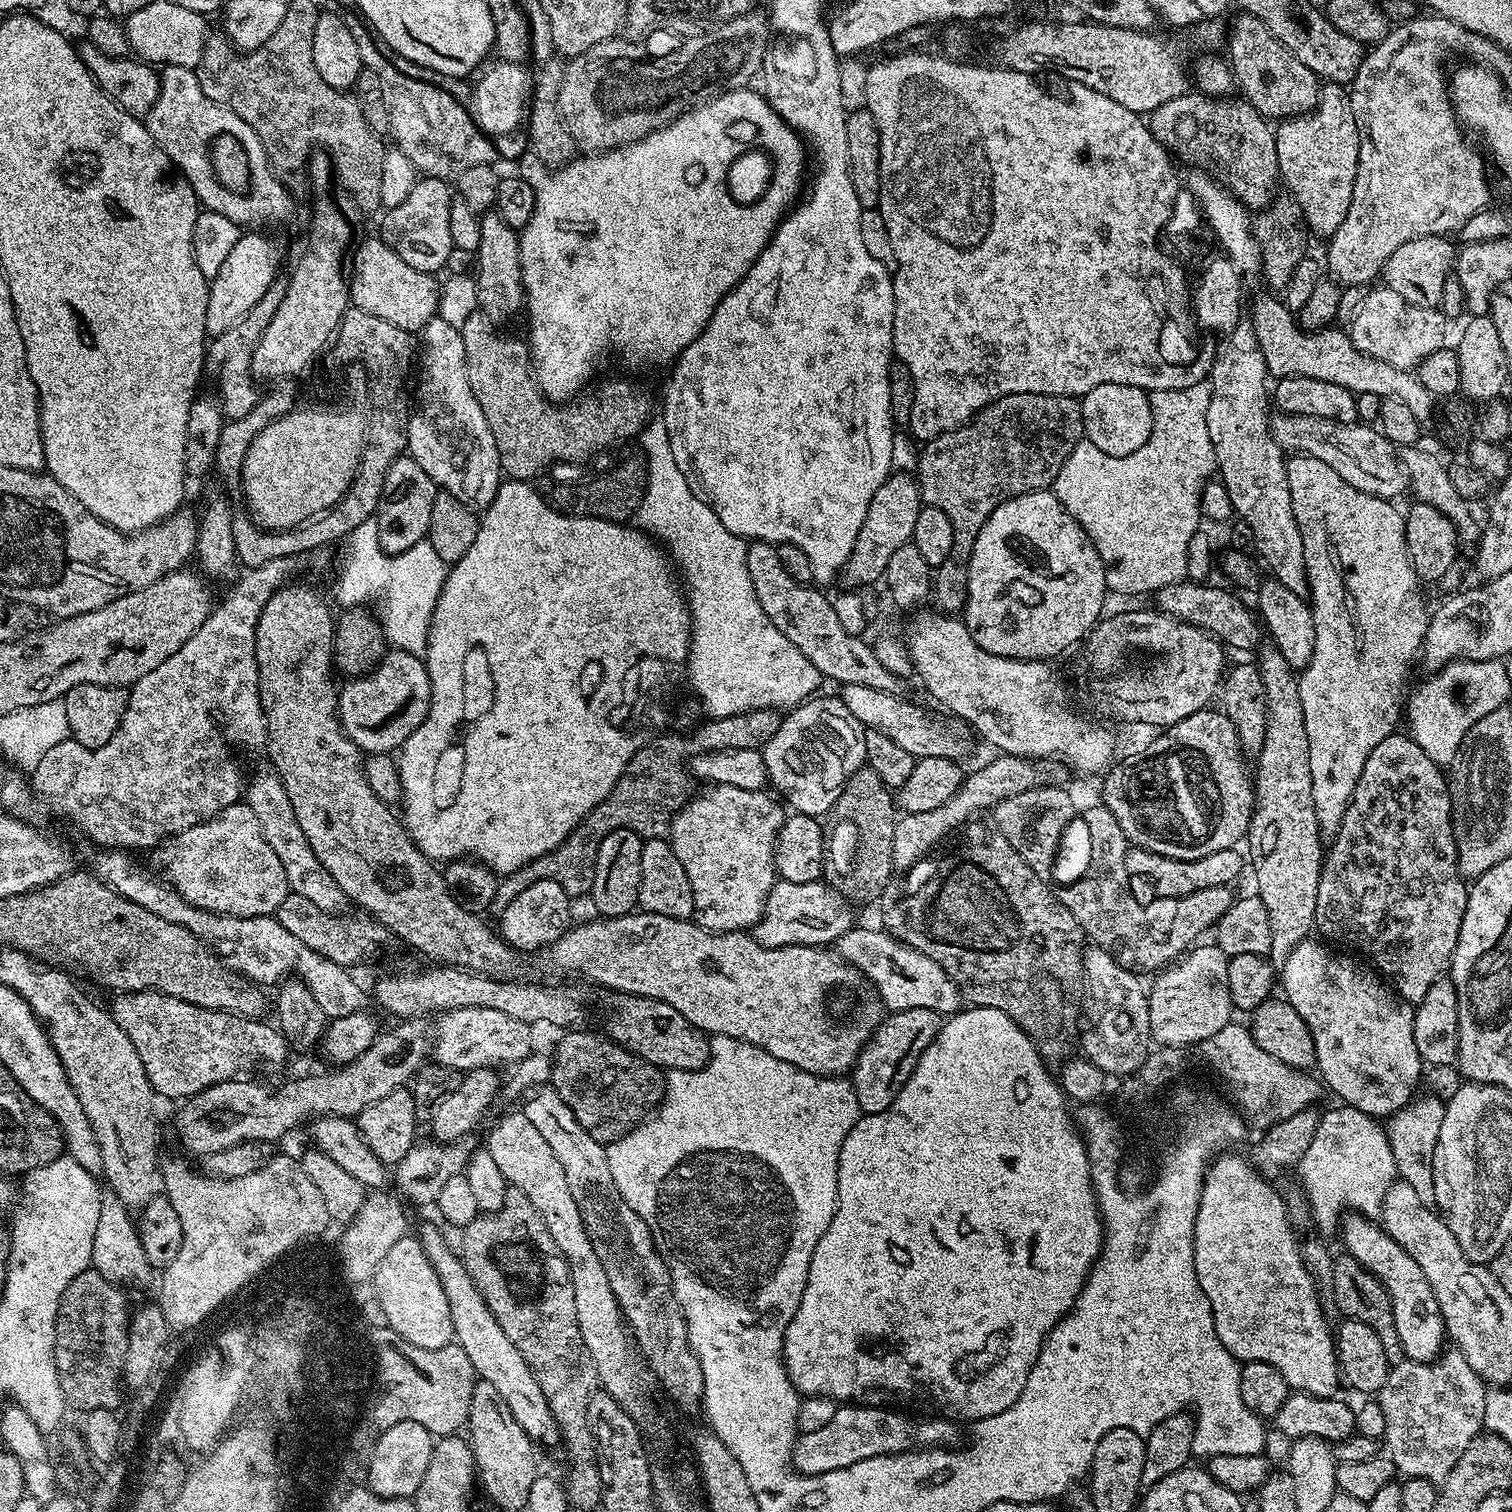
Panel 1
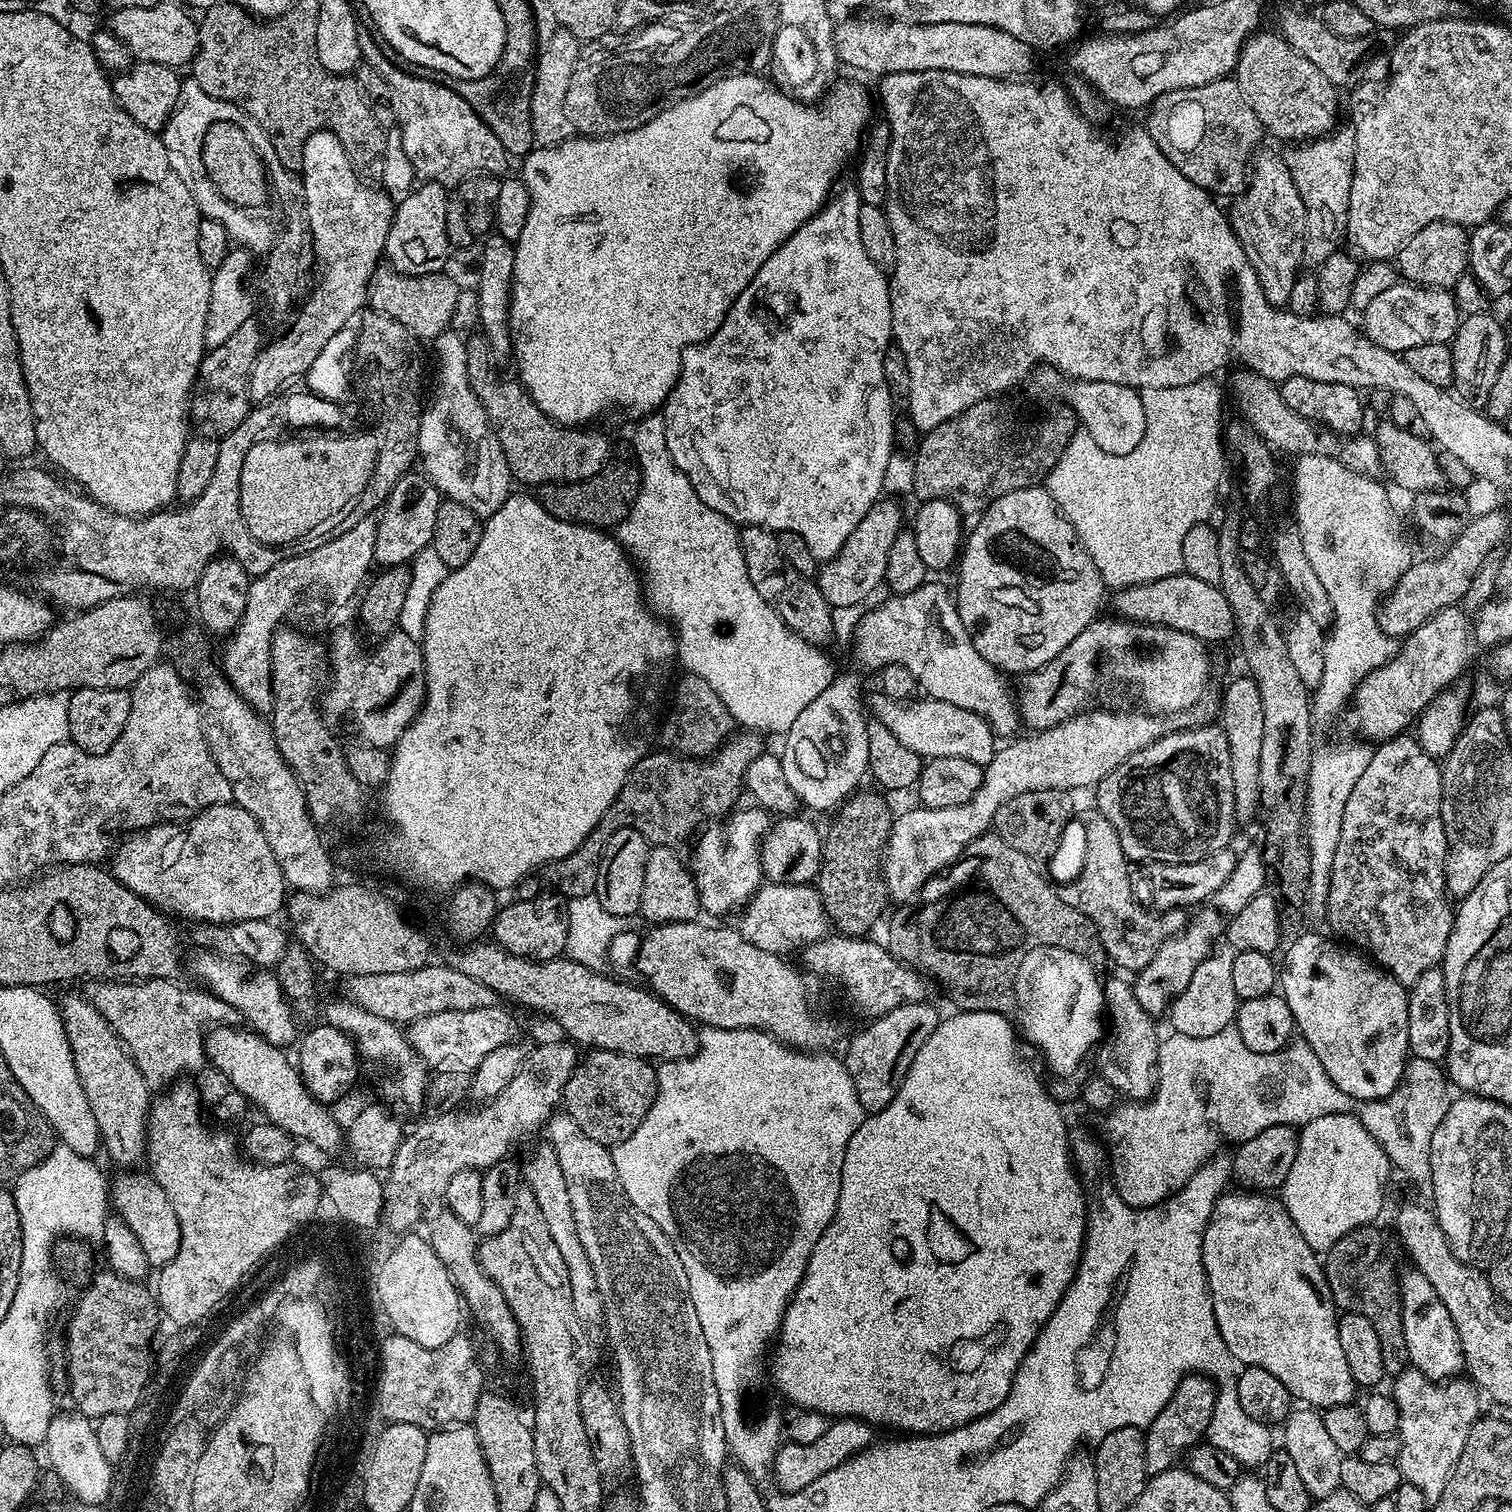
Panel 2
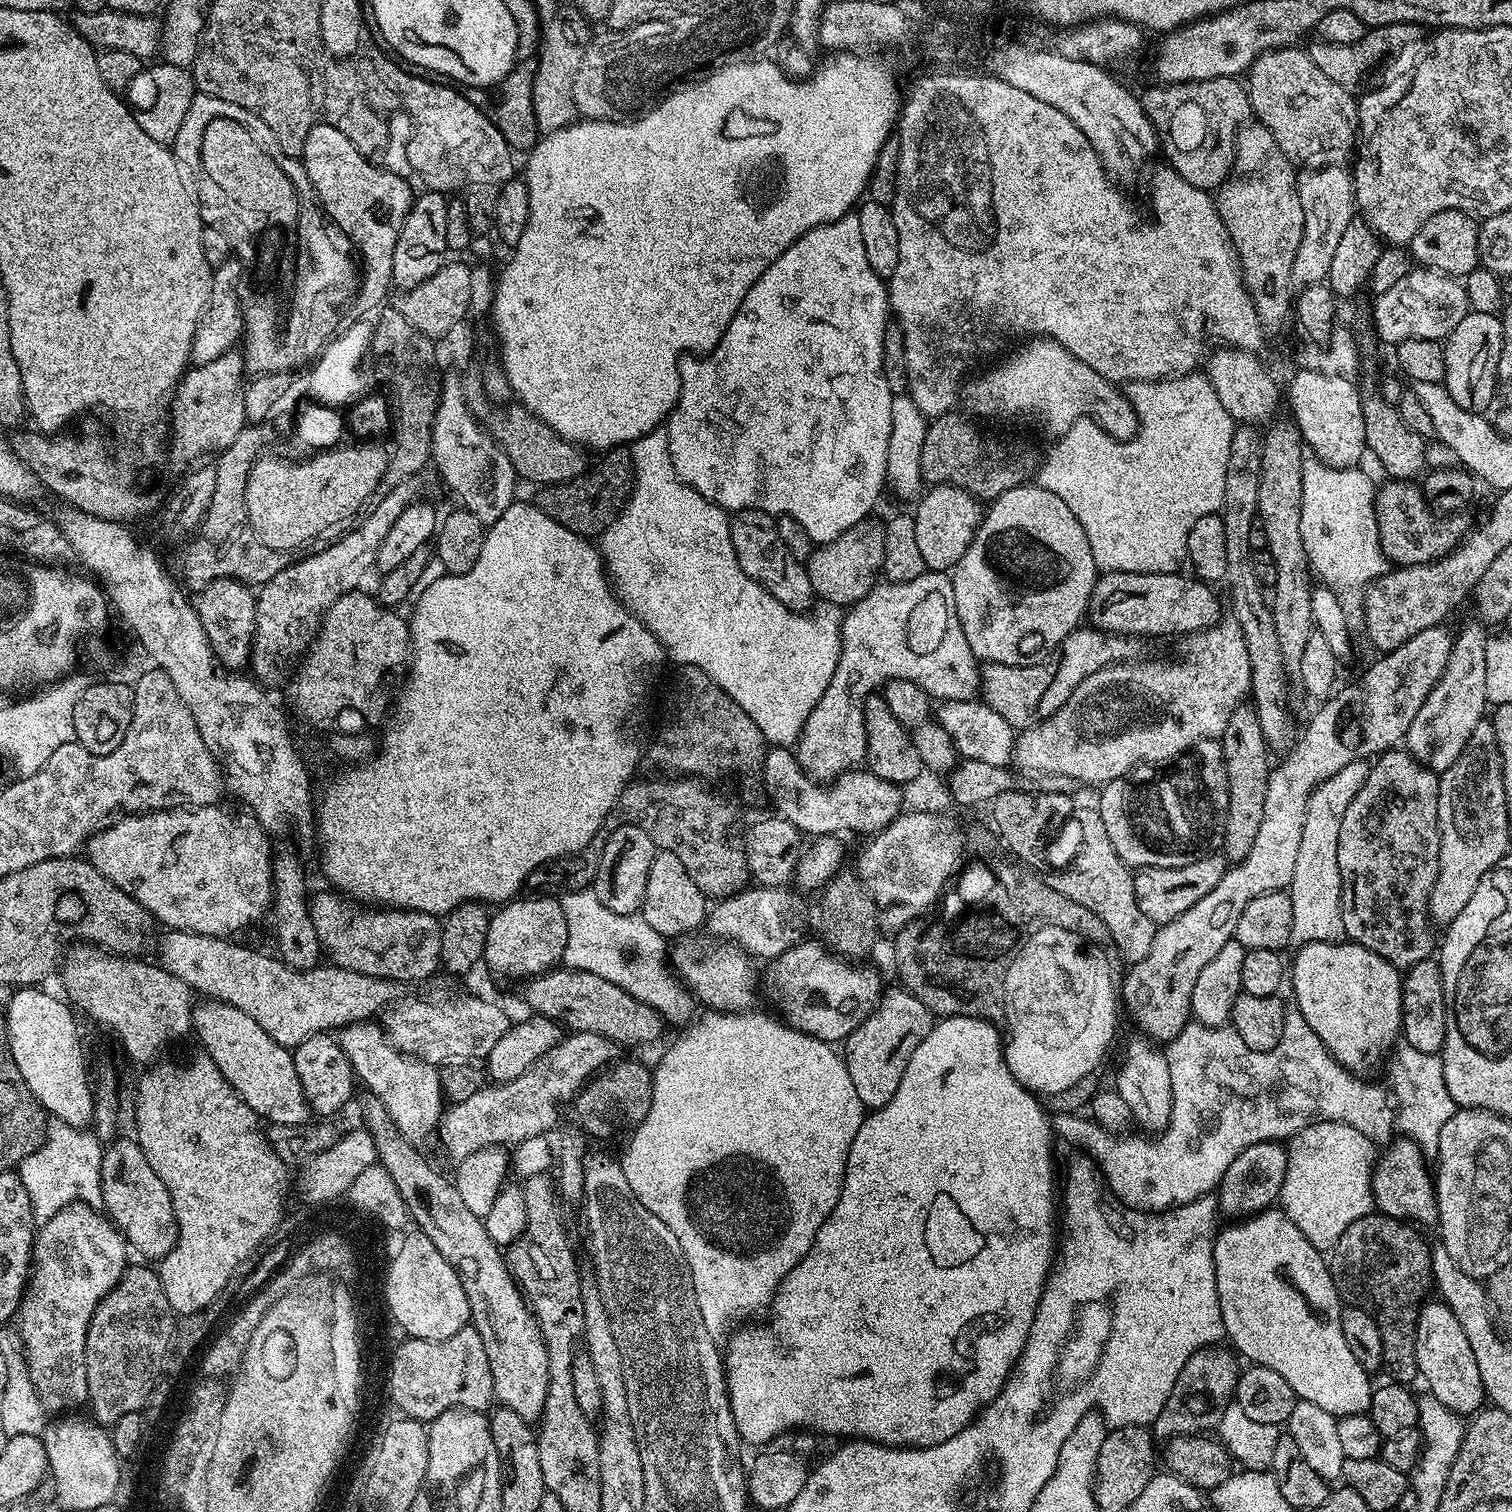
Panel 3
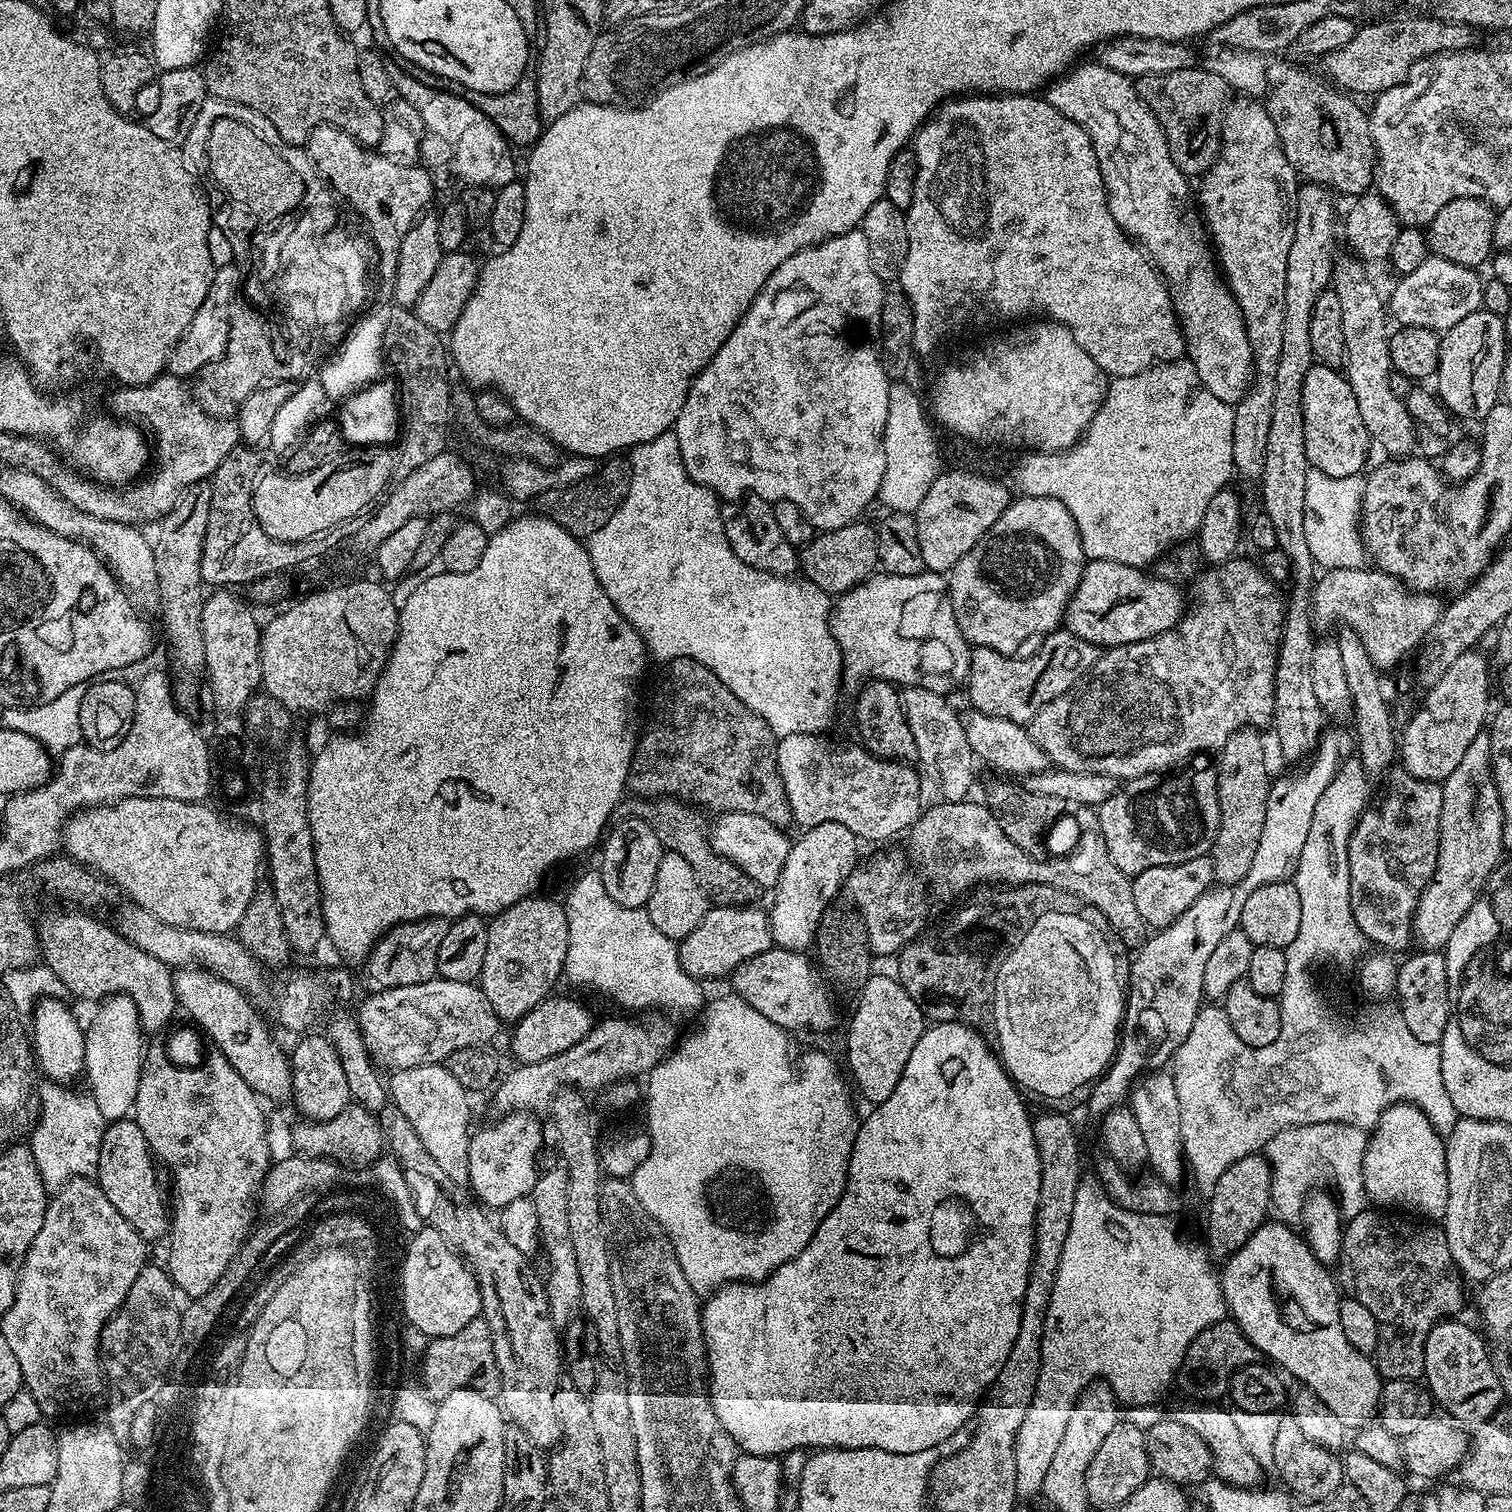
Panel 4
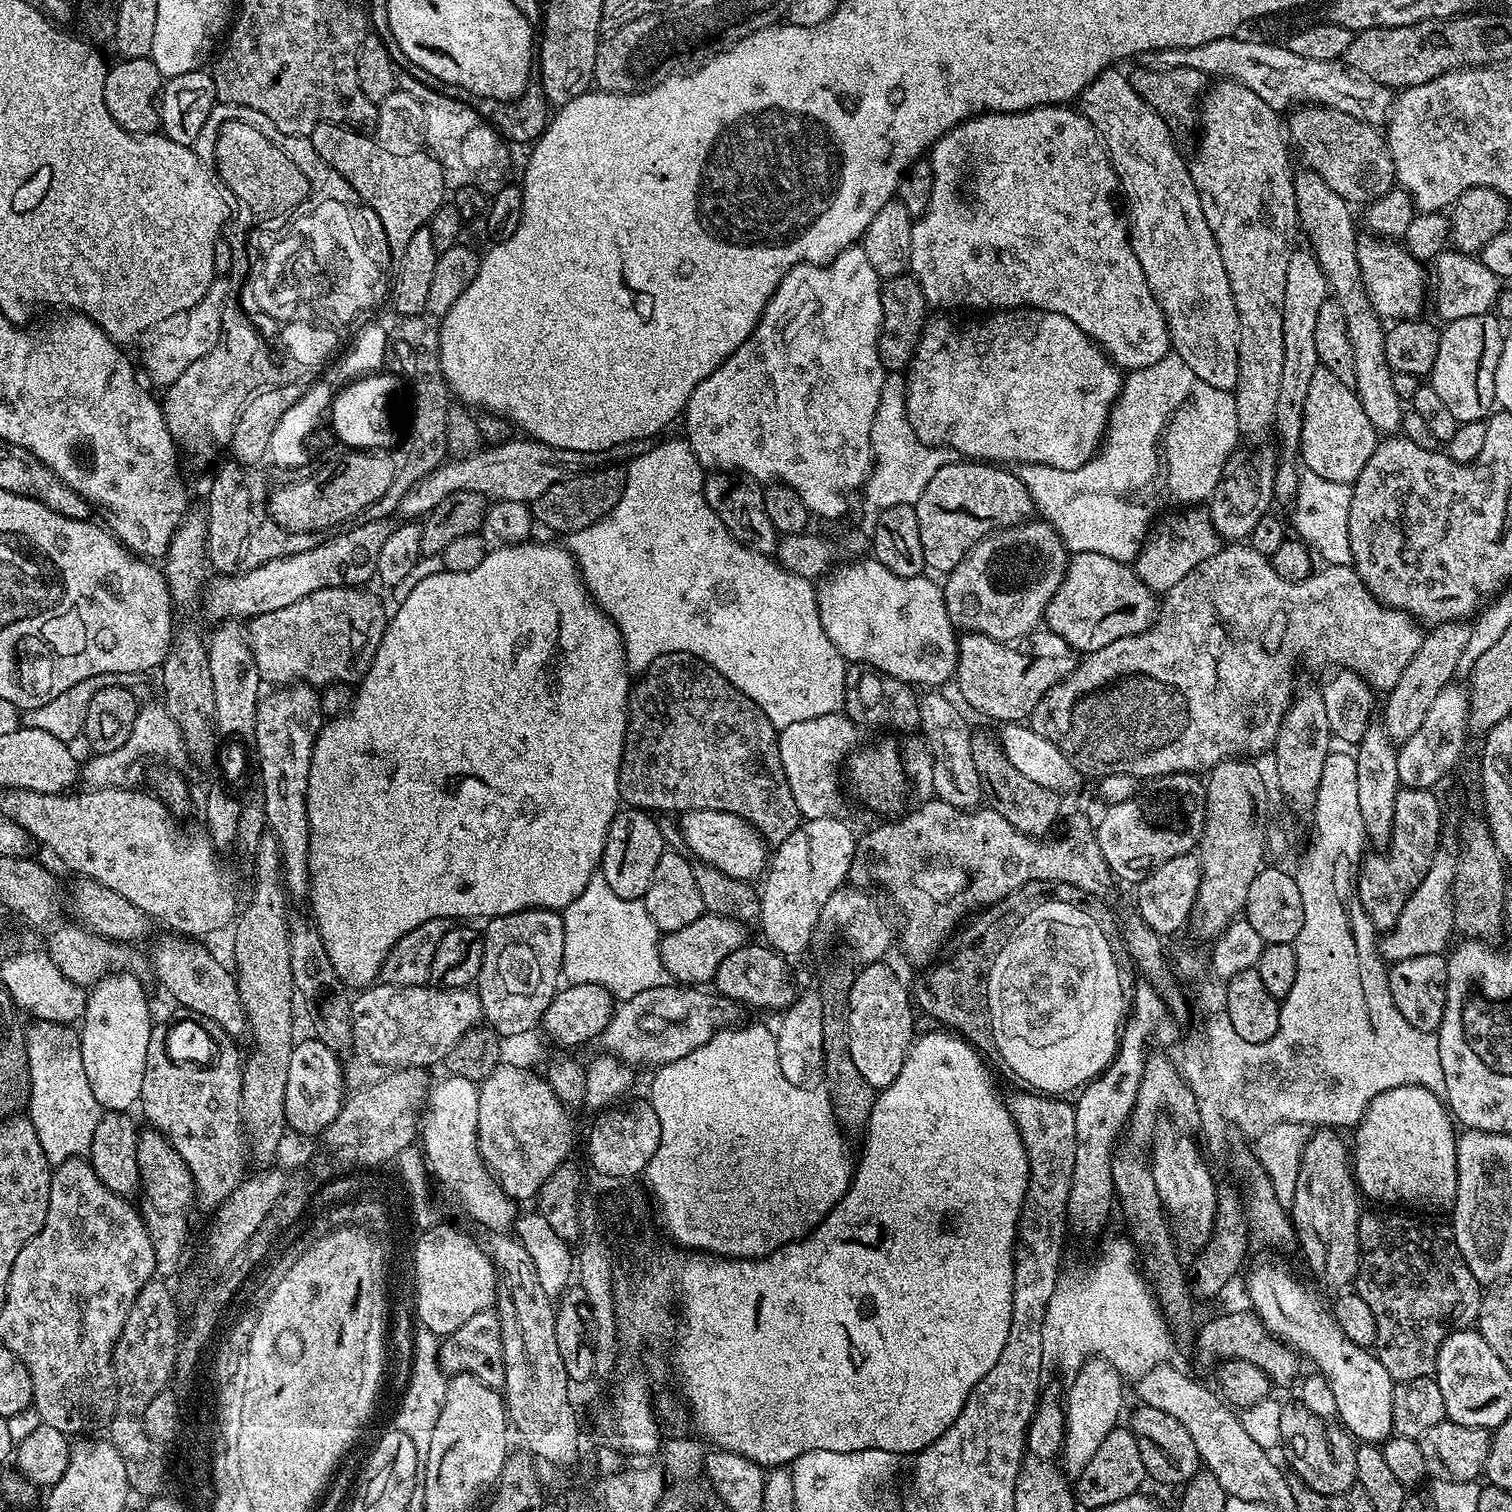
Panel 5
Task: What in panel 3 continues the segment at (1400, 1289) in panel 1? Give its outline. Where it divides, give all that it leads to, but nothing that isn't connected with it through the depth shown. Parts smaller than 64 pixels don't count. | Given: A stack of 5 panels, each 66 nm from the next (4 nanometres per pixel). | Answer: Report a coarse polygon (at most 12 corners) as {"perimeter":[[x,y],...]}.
{"perimeter":[[1433,1298],[1414,1320],[1431,1399],[1475,1414],[1486,1400],[1470,1338]]}

